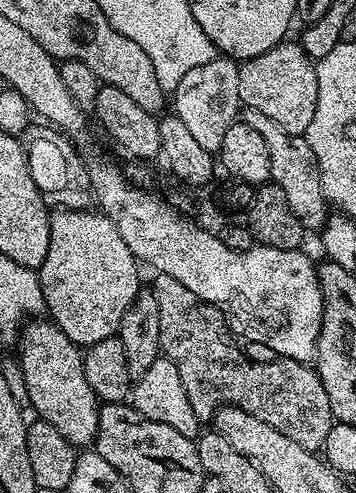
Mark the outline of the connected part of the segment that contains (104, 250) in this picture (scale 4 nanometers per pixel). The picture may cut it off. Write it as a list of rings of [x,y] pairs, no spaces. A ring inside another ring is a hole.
[[[58,209],[49,219],[49,227],[51,240],[47,256],[39,268],[41,291],[45,297],[48,317],[79,348],[88,348],[99,344],[99,340],[114,337],[121,329],[121,321],[127,308],[131,308],[131,304],[143,289],[141,278],[137,275],[139,263],[136,256],[131,248],[127,248],[123,236],[119,236],[119,228],[115,228],[113,221],[96,209]]]

